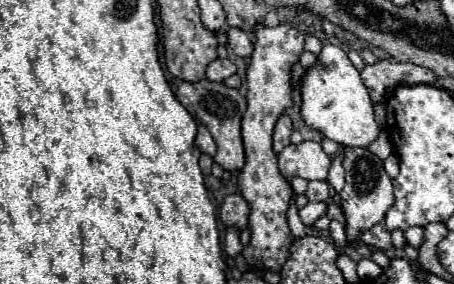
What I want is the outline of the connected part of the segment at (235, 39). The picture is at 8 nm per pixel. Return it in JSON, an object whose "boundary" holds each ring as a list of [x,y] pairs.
{"boundary":[[[228,27],[226,35],[228,35],[228,47],[232,47],[232,51],[234,51],[238,57],[248,59],[248,57],[252,55],[254,47],[252,47],[252,41],[250,41],[250,37],[248,37],[246,31],[242,31],[242,29],[234,29],[234,27]]]}

